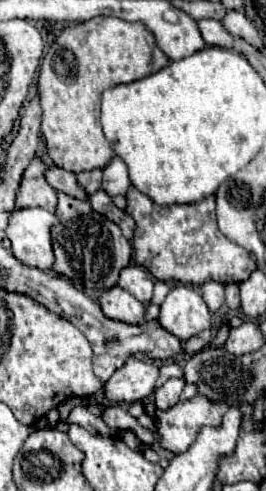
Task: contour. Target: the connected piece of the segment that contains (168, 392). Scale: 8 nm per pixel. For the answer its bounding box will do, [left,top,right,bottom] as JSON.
[154,378,186,410]

